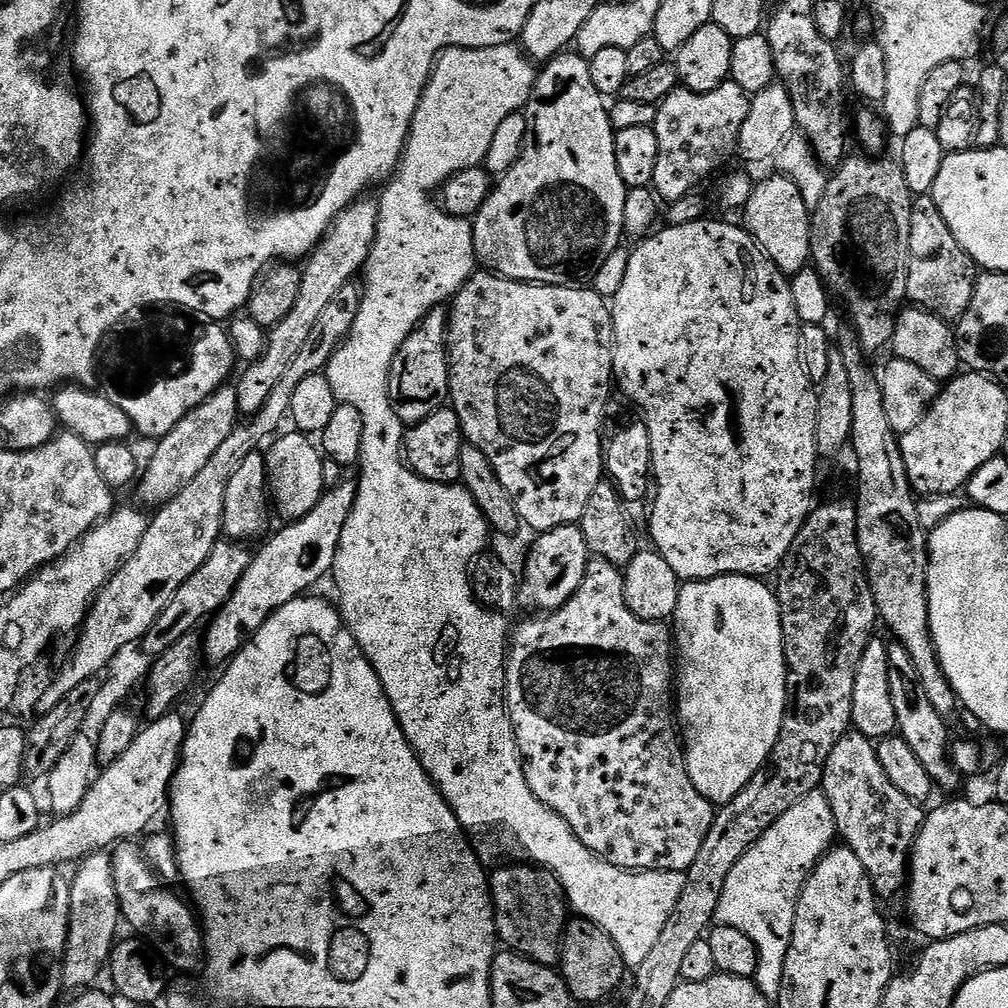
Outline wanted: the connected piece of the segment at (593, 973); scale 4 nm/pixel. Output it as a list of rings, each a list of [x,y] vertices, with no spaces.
[[[572,918],[564,925],[564,940],[560,943],[560,963],[558,971],[563,976],[568,993],[579,1004],[596,1004],[604,1000],[624,980],[626,965],[624,955],[614,946],[614,938],[594,926],[594,922]]]

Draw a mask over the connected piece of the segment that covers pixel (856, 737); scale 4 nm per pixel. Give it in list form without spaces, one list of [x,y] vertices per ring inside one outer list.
[[[848,731],[838,746],[830,750],[830,758],[824,767],[822,791],[834,814],[837,837],[858,854],[872,879],[877,897],[887,902],[899,892],[901,895],[908,883],[912,847],[924,825],[926,812],[886,778],[886,770],[882,770],[882,762],[878,762],[876,744],[860,732]]]

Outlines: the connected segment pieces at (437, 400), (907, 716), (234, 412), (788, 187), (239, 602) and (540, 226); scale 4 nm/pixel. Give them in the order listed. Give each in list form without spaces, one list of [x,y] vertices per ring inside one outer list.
[[[441,306],[430,310],[426,318],[402,342],[398,354],[394,354],[394,362],[390,366],[390,406],[394,406],[394,414],[405,426],[411,426],[430,418],[438,409],[449,403],[450,393],[448,391],[448,314],[449,309]]]
[[[895,642],[888,644],[888,681],[890,696],[894,698],[894,712],[898,735],[907,742],[910,750],[926,766],[926,774],[930,774],[933,785],[940,788],[956,788],[962,783],[962,777],[952,765],[950,759],[949,725],[934,710],[930,698],[926,698],[926,690],[922,690],[922,678],[918,678],[918,670],[914,670],[914,658],[906,654],[906,646]]]
[[[225,386],[210,394],[210,398],[206,398],[202,406],[190,410],[190,414],[186,414],[186,418],[182,418],[182,422],[178,422],[178,426],[170,430],[170,434],[159,437],[157,444],[160,445],[153,450],[148,464],[146,460],[146,467],[138,484],[141,498],[148,504],[156,504],[155,506],[163,506],[175,498],[187,484],[194,482],[206,462],[214,458],[214,450],[218,450],[218,446],[222,446],[222,442],[230,438],[240,419],[235,387]]]
[[[772,174],[769,180],[764,180],[753,187],[750,198],[745,202],[742,209],[743,227],[756,240],[756,245],[768,255],[770,262],[778,266],[778,270],[785,276],[791,278],[796,273],[809,267],[812,258],[812,217],[805,202],[802,200],[802,194],[799,193],[798,186],[790,178]]]
[[[344,478],[338,486],[325,491],[312,512],[301,520],[285,523],[281,532],[273,531],[259,545],[261,548],[255,549],[242,582],[238,582],[234,594],[230,594],[227,602],[211,617],[208,633],[203,633],[204,654],[209,665],[223,665],[237,656],[252,636],[258,634],[270,614],[286,606],[286,602],[294,602],[299,596],[311,593],[315,589],[312,587],[331,573],[346,518],[350,518],[350,510],[354,510],[357,487],[355,479]]]
[[[563,52],[554,59],[547,61],[536,74],[536,81],[526,105],[528,112],[528,133],[524,136],[524,145],[520,148],[520,157],[508,168],[504,177],[495,181],[492,192],[485,204],[478,210],[472,220],[474,234],[474,250],[476,259],[485,269],[491,270],[509,280],[525,280],[527,284],[566,284],[569,286],[588,282],[592,275],[611,258],[625,239],[623,214],[629,189],[622,182],[622,174],[618,174],[618,158],[614,154],[616,132],[612,127],[612,117],[605,97],[601,96],[590,78],[588,60],[576,52]]]

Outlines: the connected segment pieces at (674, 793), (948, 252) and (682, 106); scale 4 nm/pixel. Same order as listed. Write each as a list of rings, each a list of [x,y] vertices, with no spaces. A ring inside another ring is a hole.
[[[595,558],[589,559],[585,580],[563,606],[531,618],[533,620],[524,620],[517,628],[515,625],[510,636],[506,653],[506,707],[520,761],[524,764],[526,782],[534,798],[561,816],[582,846],[606,858],[614,866],[628,872],[687,872],[690,866],[694,866],[694,858],[698,858],[698,850],[702,850],[706,834],[710,834],[717,809],[698,790],[698,786],[694,786],[688,773],[682,736],[678,731],[678,716],[674,711],[674,636],[669,625],[635,616],[630,606],[626,606],[623,571],[610,562]]]
[[[931,195],[912,201],[910,214],[910,270],[906,278],[907,299],[915,307],[924,308],[949,322],[955,322],[970,306],[978,275],[977,265],[962,250],[950,226],[942,218]]]
[[[731,82],[718,86],[713,92],[692,92],[683,86],[675,88],[656,109],[658,162],[651,182],[655,195],[665,202],[689,196],[700,188],[699,184],[707,176],[714,175],[731,156],[735,157],[742,122],[746,122],[751,105],[749,93]]]

